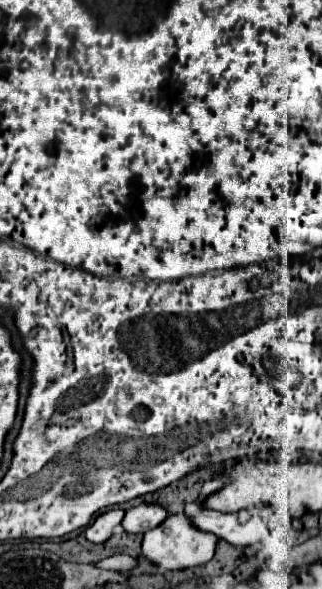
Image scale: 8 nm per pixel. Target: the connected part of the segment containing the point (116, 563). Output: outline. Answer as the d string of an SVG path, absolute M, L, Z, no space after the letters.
M115 555L111 559L105 559L105 561L111 561L111 569L115 571L123 571L123 569L133 569L137 563L131 561L131 557L123 557L123 555Z

